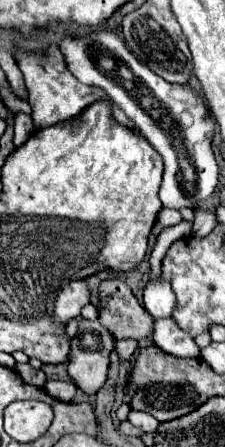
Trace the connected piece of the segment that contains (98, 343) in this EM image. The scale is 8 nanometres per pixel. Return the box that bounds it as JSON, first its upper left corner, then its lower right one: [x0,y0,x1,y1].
[68,321,114,395]

